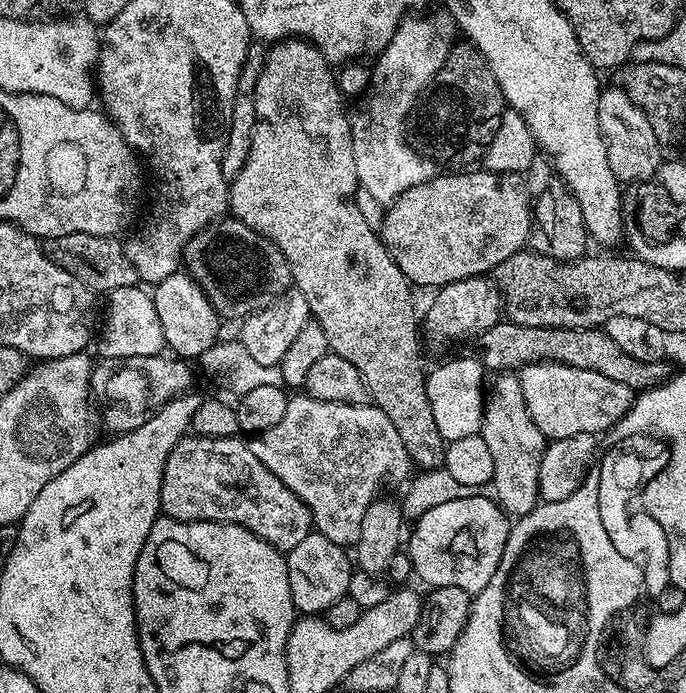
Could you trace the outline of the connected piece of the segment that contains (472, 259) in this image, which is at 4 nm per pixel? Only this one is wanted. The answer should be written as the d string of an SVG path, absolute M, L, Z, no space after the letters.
M479 170L480 172L460 172L457 176L443 176L437 174L429 180L425 180L414 188L403 193L403 195L395 201L388 217L384 220L384 232L382 228L382 239L388 246L388 251L392 254L397 266L402 270L402 274L408 279L409 285L420 288L439 289L450 282L458 282L465 280L471 276L483 276L491 273L500 263L505 262L514 253L521 251L529 243L530 237L534 231L534 217L532 214L532 195L528 192L528 186L523 175L514 172L490 172L487 170Z

